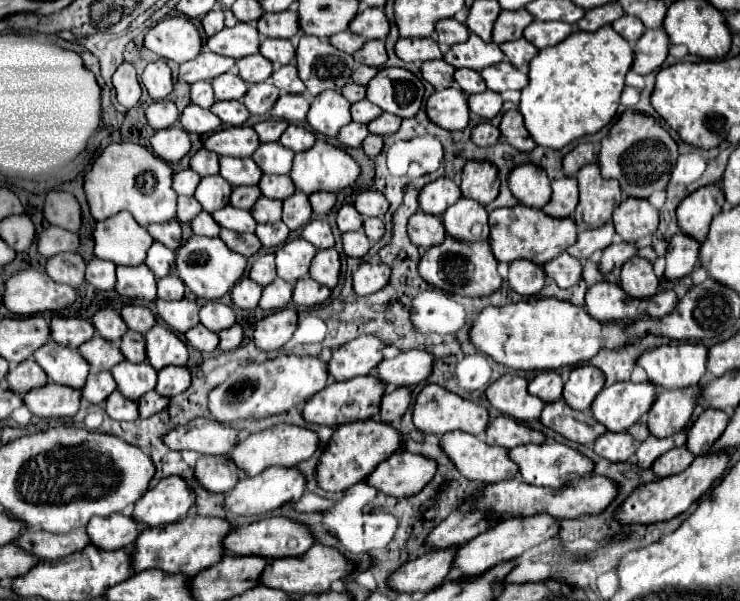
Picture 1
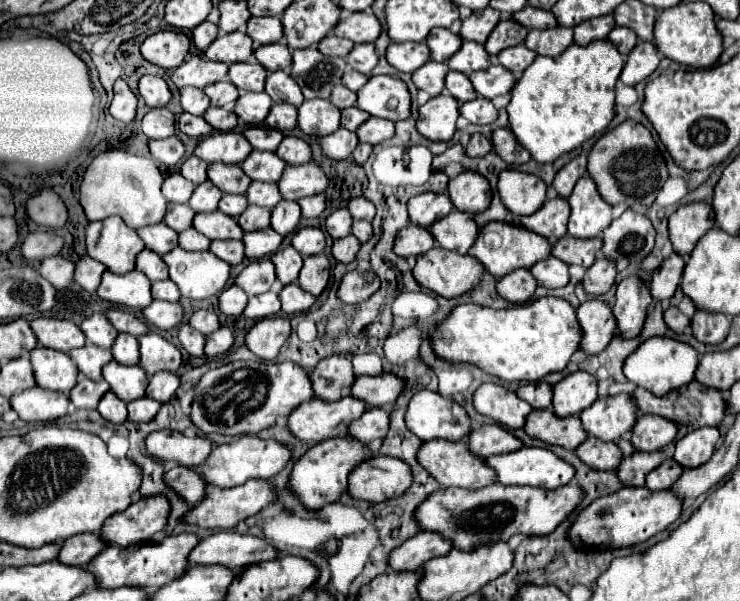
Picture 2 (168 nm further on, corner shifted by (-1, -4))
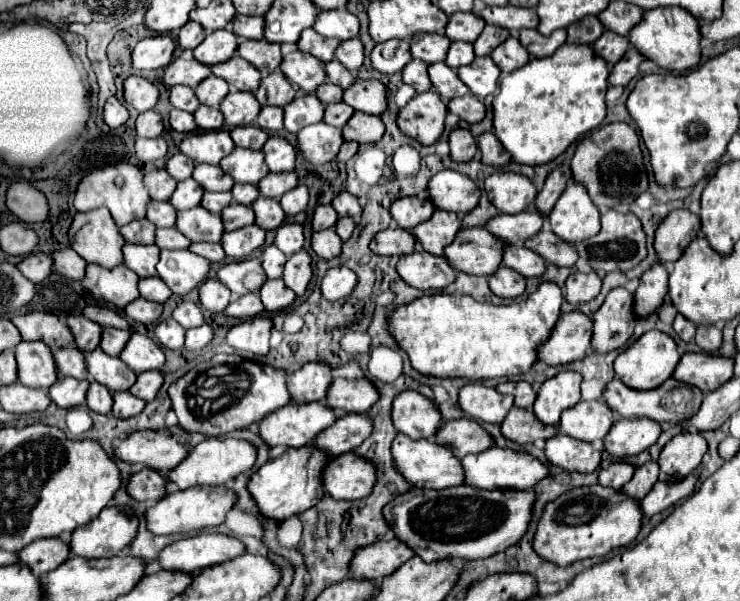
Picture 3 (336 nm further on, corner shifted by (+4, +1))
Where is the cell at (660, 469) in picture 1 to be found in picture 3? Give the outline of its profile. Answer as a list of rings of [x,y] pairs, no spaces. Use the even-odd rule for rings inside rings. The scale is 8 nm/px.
[[[648,461],[634,471],[634,477],[622,487],[622,493],[640,501],[644,495],[648,495],[648,491],[654,487],[656,481],[658,481],[658,463]]]

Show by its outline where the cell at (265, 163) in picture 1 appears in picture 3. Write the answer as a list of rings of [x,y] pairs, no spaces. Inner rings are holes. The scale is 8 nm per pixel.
[[[236,147],[218,165],[236,183],[252,183],[252,185],[256,185],[268,173],[262,151],[252,151],[252,149],[242,149],[242,147]]]

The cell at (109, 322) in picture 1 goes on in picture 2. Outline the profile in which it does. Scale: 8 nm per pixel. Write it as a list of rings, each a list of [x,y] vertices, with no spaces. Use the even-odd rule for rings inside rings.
[[[93,314],[91,318],[87,318],[83,324],[81,324],[87,340],[99,348],[111,348],[113,346],[113,340],[117,338],[117,330],[109,324],[107,316],[105,314]]]

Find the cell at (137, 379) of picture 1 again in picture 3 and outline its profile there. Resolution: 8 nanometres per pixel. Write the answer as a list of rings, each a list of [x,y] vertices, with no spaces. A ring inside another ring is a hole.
[[[100,347],[86,355],[86,369],[88,375],[94,381],[106,385],[110,393],[126,391],[136,381],[134,371],[130,371],[118,357],[110,357],[104,351],[100,351]]]

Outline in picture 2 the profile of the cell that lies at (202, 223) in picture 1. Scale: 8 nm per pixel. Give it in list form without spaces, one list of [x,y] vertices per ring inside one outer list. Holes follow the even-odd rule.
[[[189,228],[179,234],[179,246],[185,250],[209,250],[209,244],[209,238],[201,236],[201,232],[197,232],[195,228]]]

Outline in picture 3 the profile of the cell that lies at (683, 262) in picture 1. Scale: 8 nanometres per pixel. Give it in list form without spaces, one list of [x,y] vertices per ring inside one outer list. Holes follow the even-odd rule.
[[[654,263],[642,277],[640,285],[634,293],[634,315],[636,317],[648,317],[652,315],[662,303],[668,293],[668,271],[664,265]]]

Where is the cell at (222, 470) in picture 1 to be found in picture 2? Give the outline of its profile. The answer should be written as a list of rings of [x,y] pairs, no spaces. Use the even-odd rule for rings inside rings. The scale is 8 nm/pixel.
[[[177,466],[173,470],[165,472],[165,482],[187,502],[187,504],[197,504],[201,496],[207,492],[207,484],[197,476],[195,468],[185,468]]]

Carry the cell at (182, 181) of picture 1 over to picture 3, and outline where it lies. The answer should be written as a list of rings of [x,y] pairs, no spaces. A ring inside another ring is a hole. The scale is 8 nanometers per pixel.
[[[164,169],[146,173],[144,185],[148,187],[150,199],[154,199],[154,201],[168,201],[170,195],[174,193],[174,189],[176,189],[176,181]]]

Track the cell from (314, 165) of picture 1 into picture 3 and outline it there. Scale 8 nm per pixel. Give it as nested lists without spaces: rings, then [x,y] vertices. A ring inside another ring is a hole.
[[[288,171],[288,173],[268,173],[256,187],[260,195],[270,199],[280,199],[286,191],[294,189],[296,185],[298,185],[296,171]]]

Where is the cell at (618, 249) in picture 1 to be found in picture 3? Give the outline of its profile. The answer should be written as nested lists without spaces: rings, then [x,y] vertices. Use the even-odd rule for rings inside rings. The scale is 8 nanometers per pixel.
[[[572,273],[566,281],[566,301],[576,305],[584,301],[592,301],[602,287],[602,279],[596,273]]]

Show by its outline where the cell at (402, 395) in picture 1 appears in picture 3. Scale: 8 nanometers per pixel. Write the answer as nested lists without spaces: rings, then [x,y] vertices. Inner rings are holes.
[[[348,413],[336,419],[332,427],[326,427],[316,439],[312,439],[312,447],[324,451],[328,457],[342,455],[354,451],[368,435],[372,433],[372,421],[366,415]]]

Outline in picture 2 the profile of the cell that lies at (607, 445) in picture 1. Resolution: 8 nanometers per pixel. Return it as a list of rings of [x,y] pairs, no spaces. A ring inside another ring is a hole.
[[[589,436],[575,452],[595,470],[617,470],[623,460],[623,452],[615,442],[603,442],[593,436]]]

